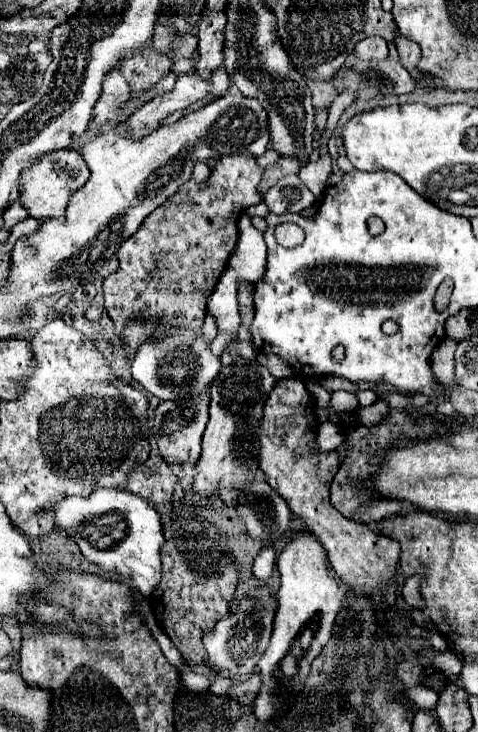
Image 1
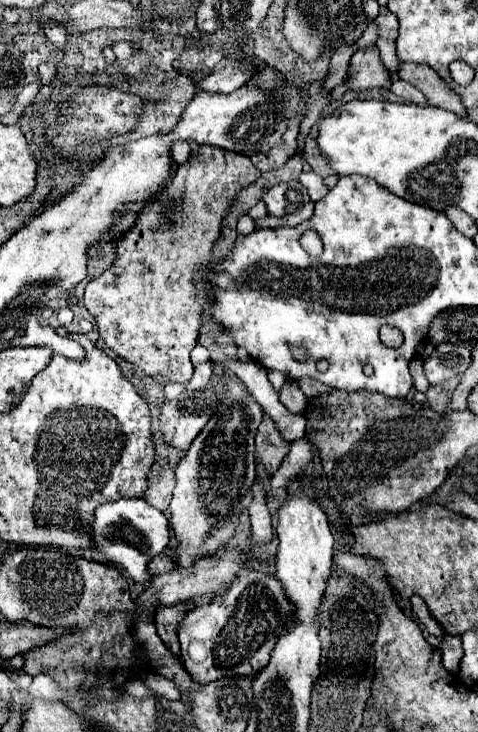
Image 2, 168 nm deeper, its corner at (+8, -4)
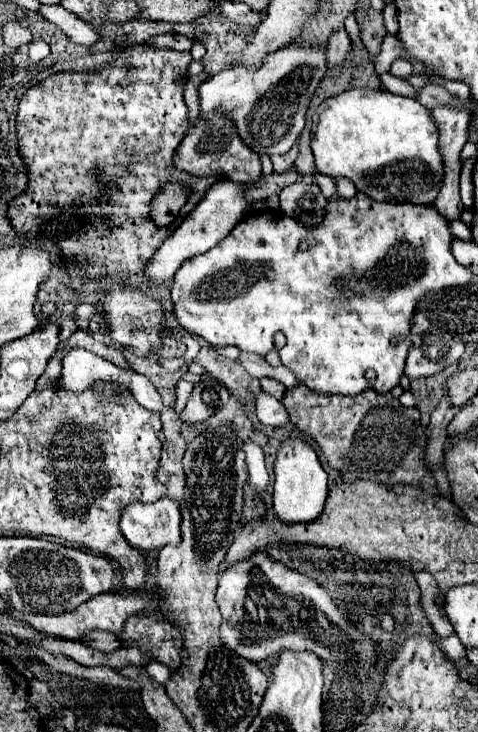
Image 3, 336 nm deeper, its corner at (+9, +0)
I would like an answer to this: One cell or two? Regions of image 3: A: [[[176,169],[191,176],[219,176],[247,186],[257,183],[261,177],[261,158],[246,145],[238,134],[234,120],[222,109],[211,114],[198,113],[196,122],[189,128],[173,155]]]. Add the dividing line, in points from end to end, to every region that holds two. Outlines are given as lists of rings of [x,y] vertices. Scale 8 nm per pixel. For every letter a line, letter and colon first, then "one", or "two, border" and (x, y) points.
A: one

